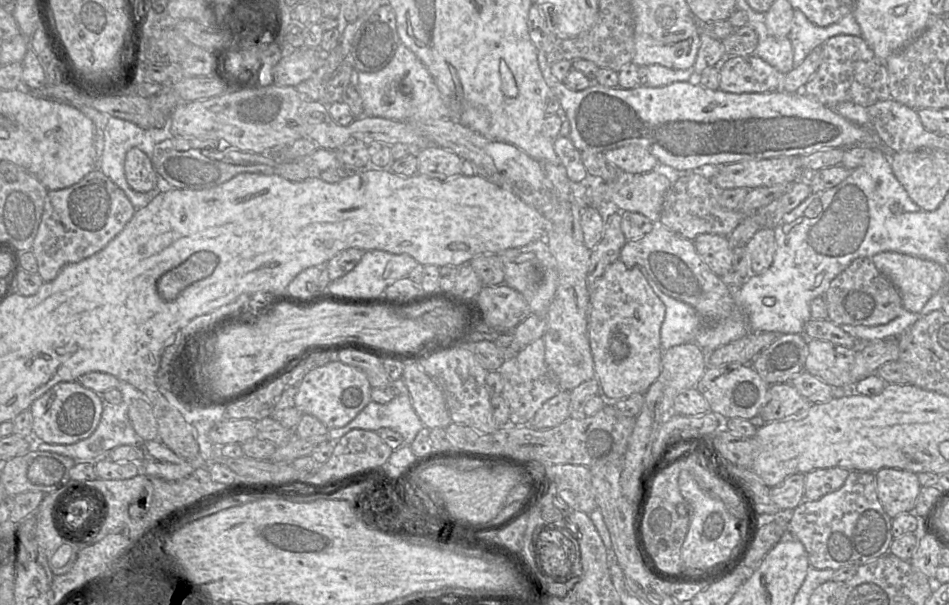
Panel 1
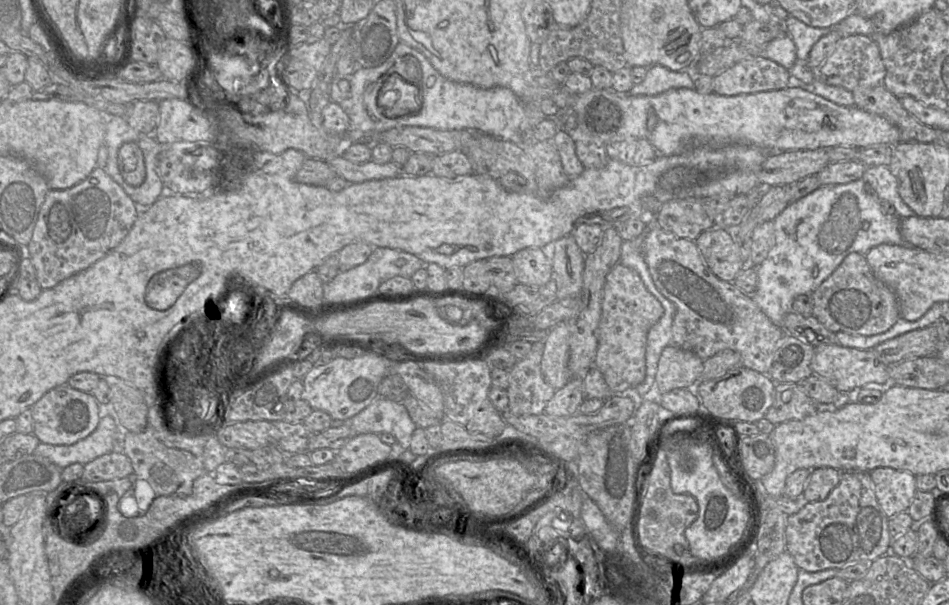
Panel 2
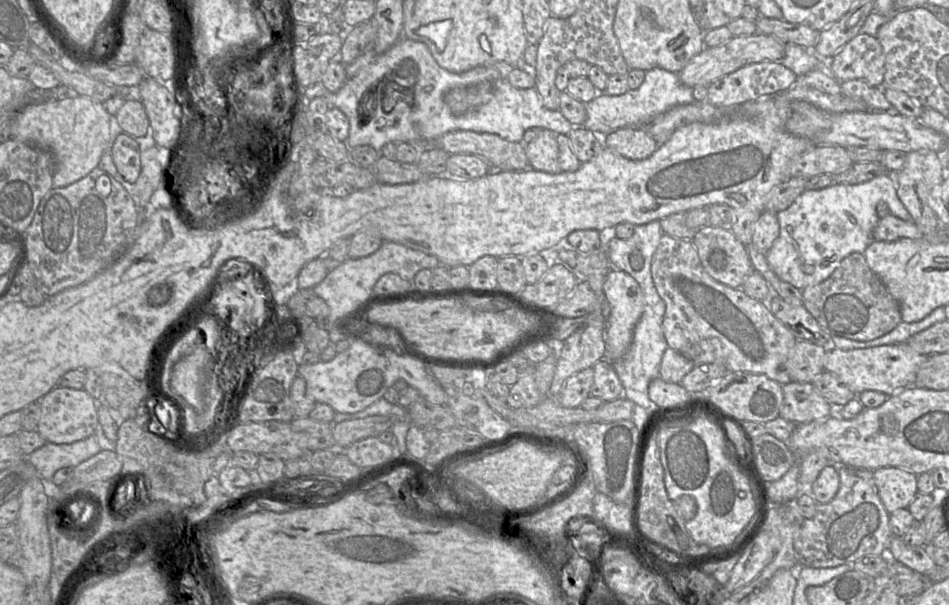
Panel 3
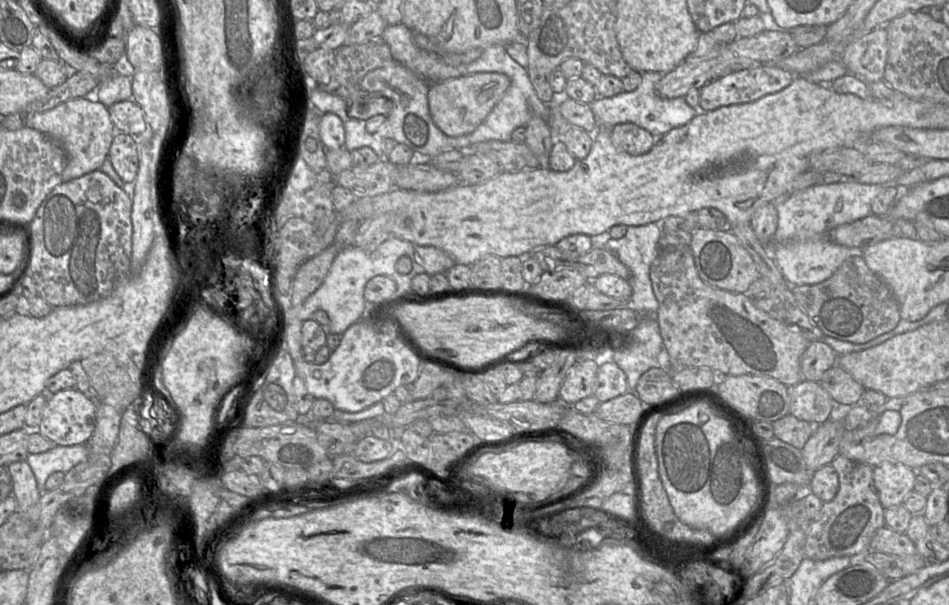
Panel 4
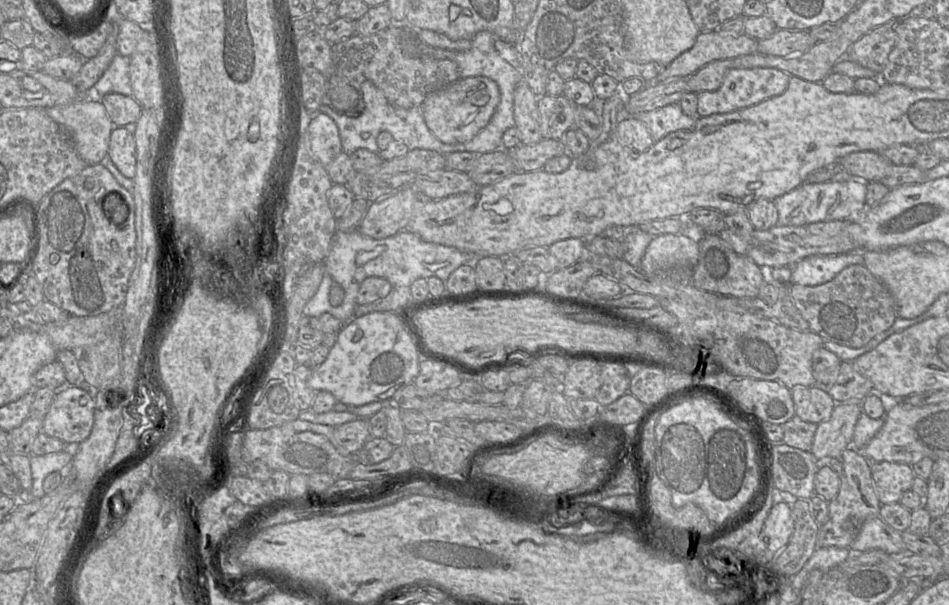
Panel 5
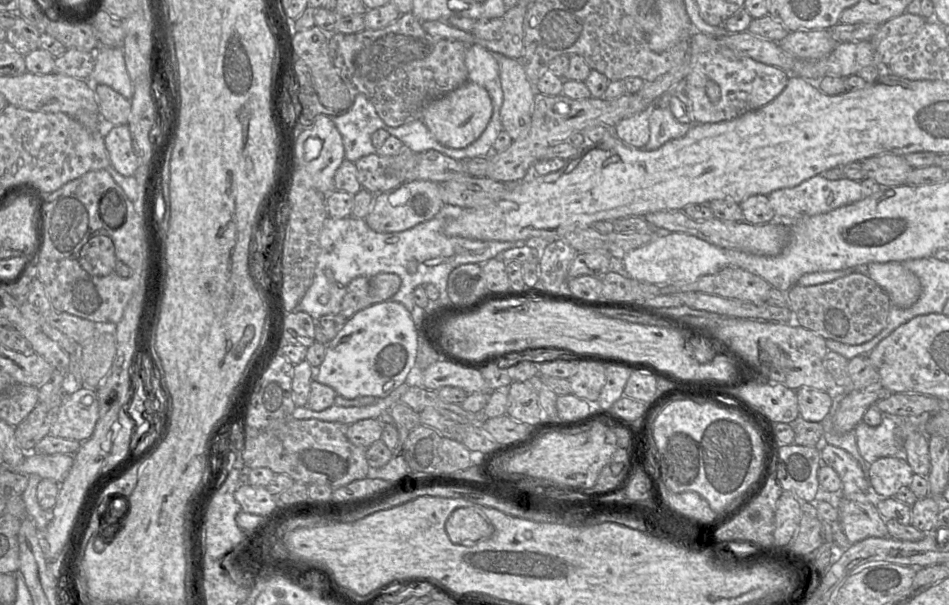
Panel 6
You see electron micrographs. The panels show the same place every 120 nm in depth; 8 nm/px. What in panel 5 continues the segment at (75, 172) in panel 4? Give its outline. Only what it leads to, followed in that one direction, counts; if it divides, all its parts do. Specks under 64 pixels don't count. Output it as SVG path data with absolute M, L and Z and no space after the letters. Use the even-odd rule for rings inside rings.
M77 100L67 105L58 105L46 109L48 116L62 126L70 135L78 155L87 165L100 163L108 153L110 135L114 125L102 102Z

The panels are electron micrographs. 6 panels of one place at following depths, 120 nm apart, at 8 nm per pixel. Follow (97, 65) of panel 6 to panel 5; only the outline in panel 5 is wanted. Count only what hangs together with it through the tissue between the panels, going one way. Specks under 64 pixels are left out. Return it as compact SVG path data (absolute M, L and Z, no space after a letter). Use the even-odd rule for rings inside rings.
M116 55L111 61L109 67L104 72L98 82L91 88L91 90L85 94L86 99L81 100L92 100L102 102L103 96L108 93L118 93L131 98L134 98L133 90L131 88L130 76L129 76L129 63L130 57L124 57L122 55Z

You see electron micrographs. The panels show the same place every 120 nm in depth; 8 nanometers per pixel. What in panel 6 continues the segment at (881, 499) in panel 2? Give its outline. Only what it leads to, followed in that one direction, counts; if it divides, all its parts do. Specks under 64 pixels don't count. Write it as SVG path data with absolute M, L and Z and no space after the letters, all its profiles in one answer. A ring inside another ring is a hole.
M884 457L869 464L868 480L875 498L891 498L901 488L909 487L914 473L904 458Z

